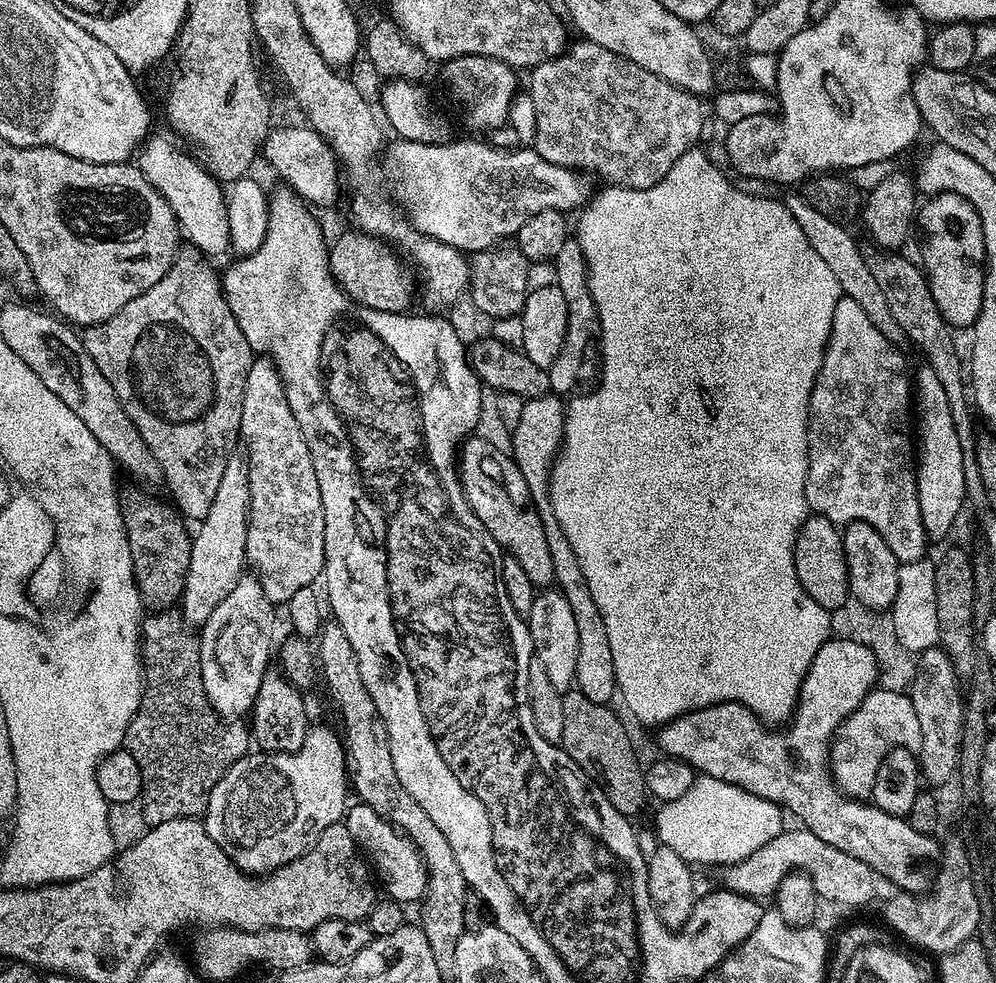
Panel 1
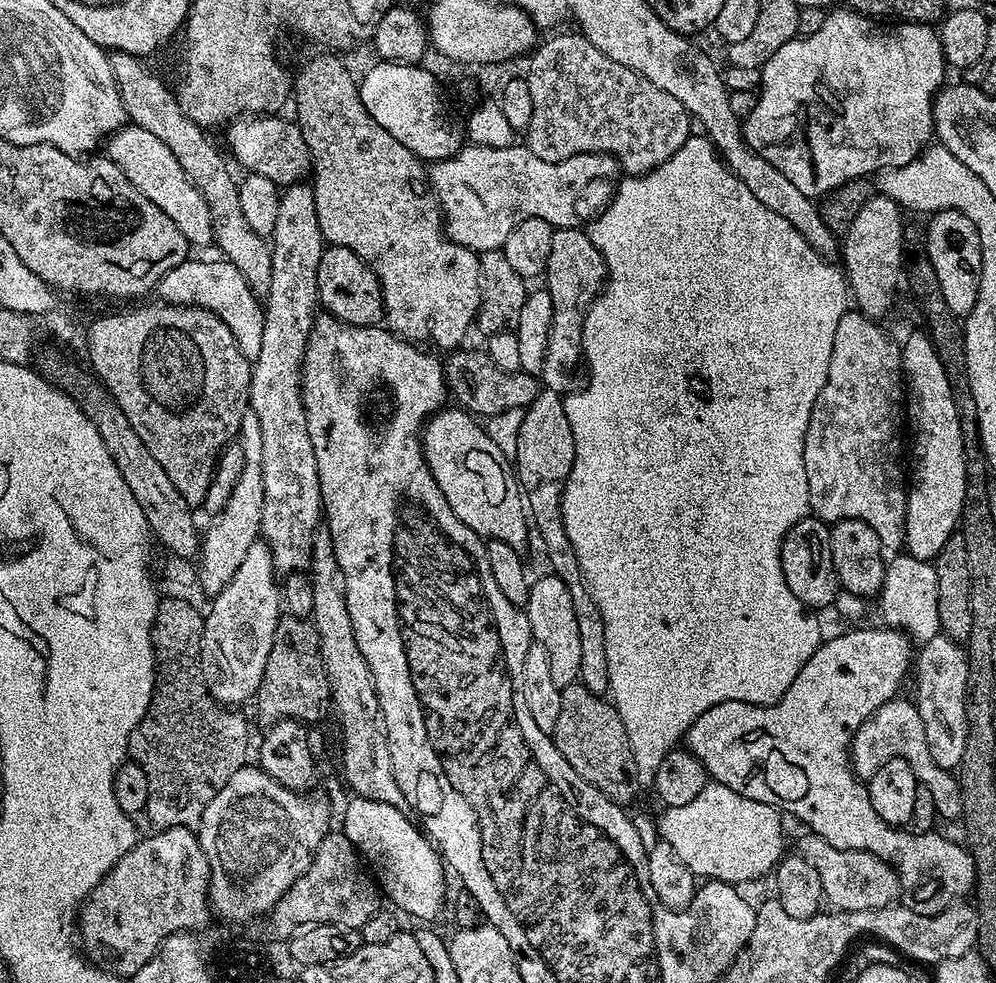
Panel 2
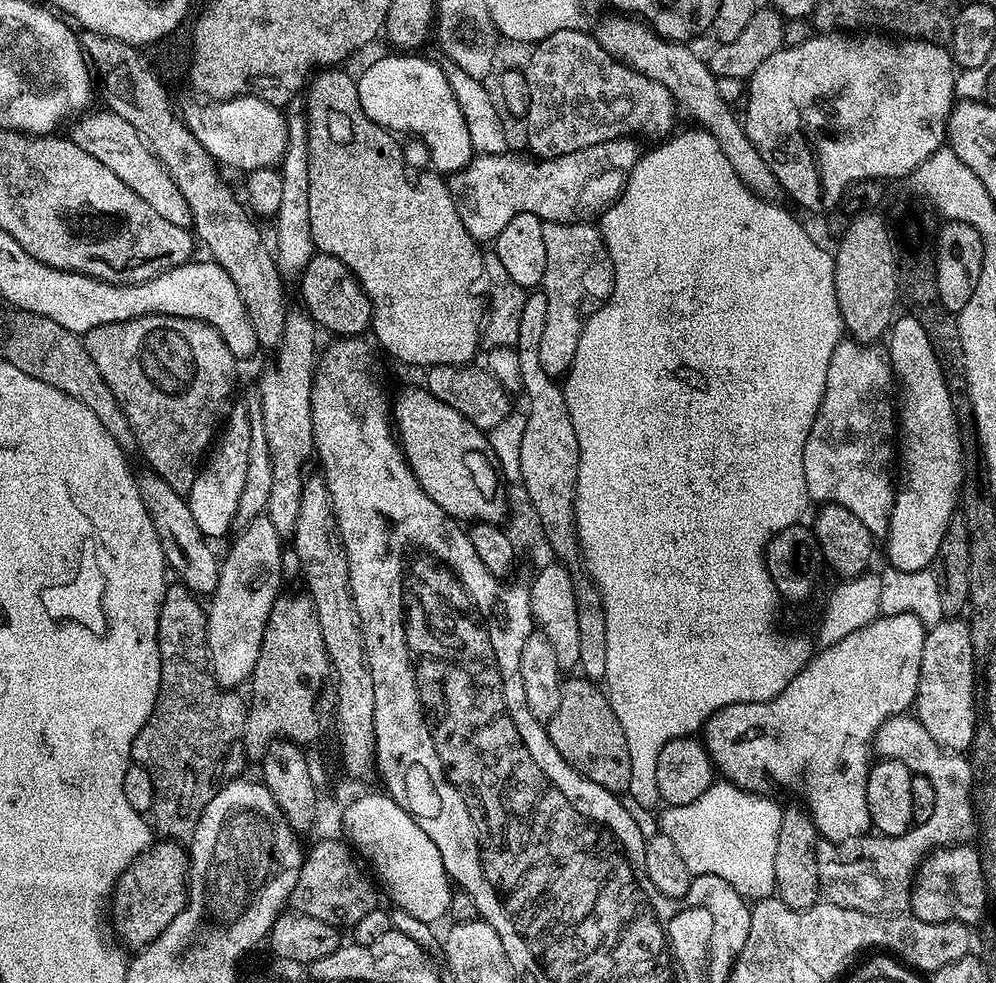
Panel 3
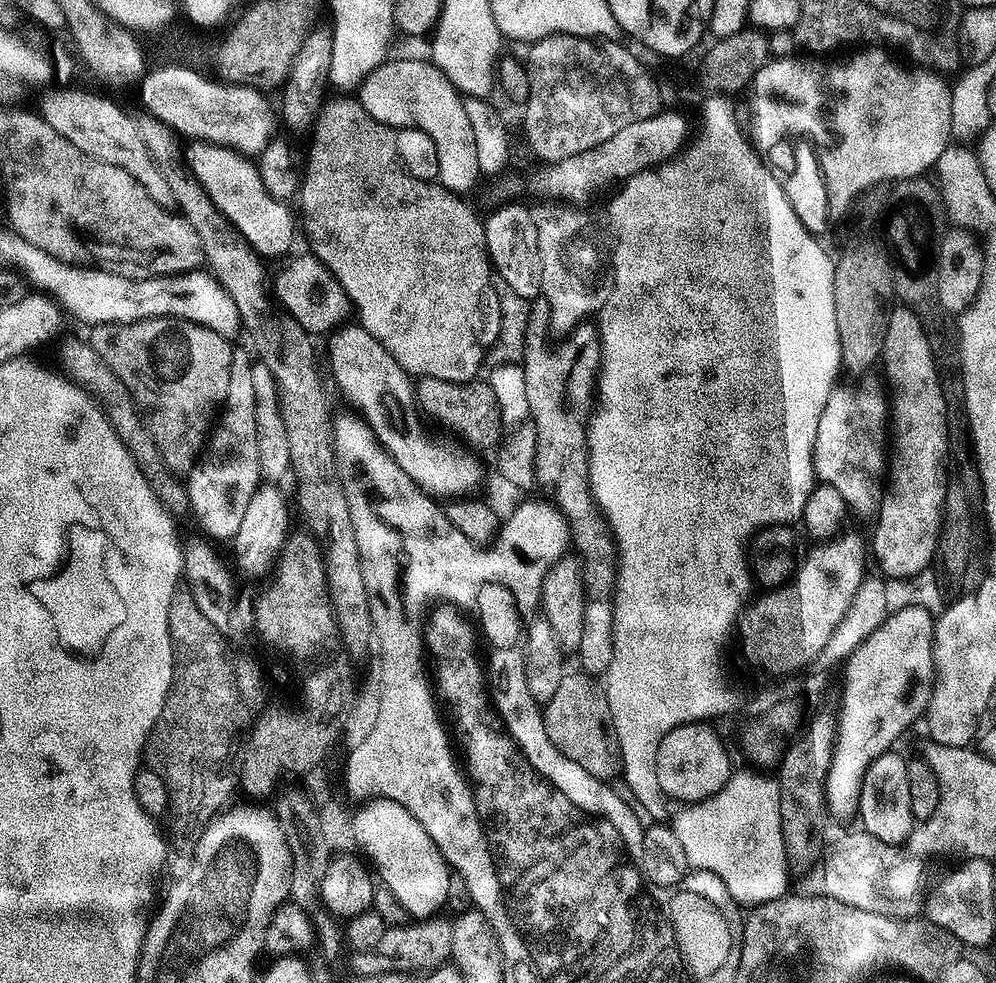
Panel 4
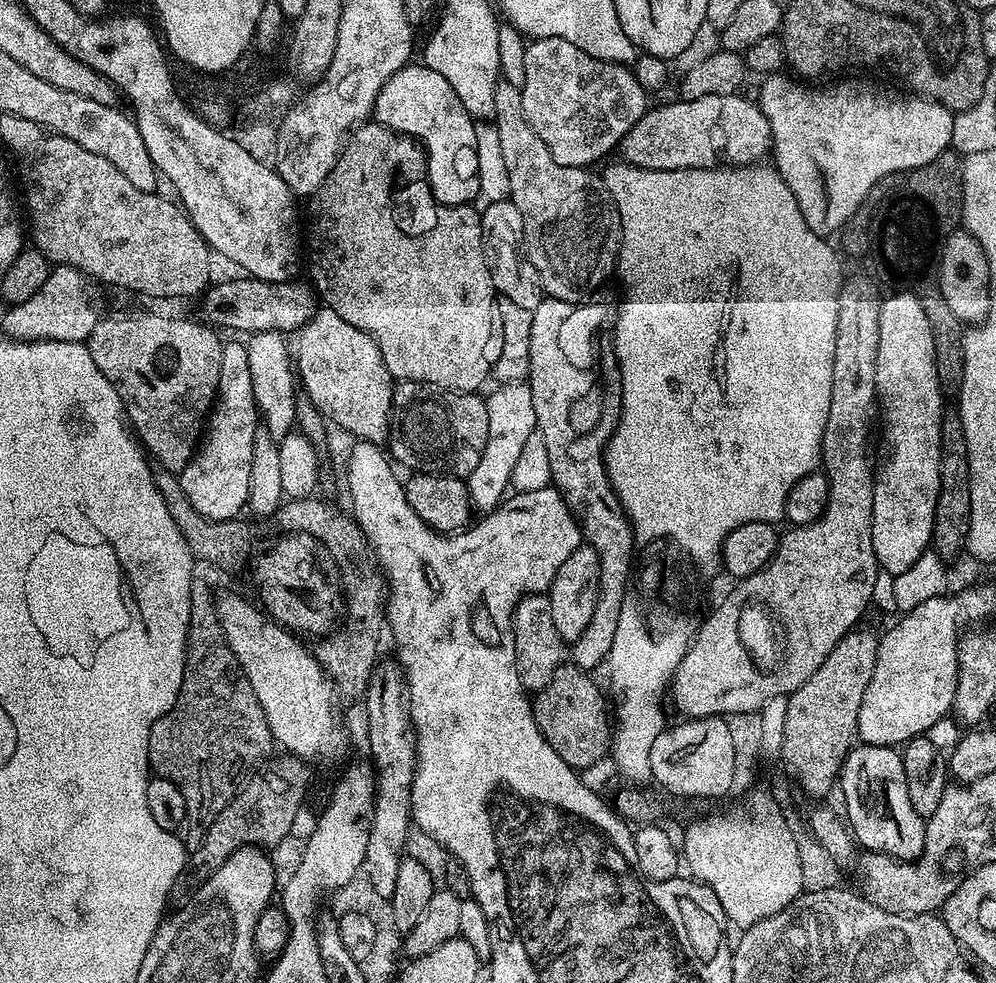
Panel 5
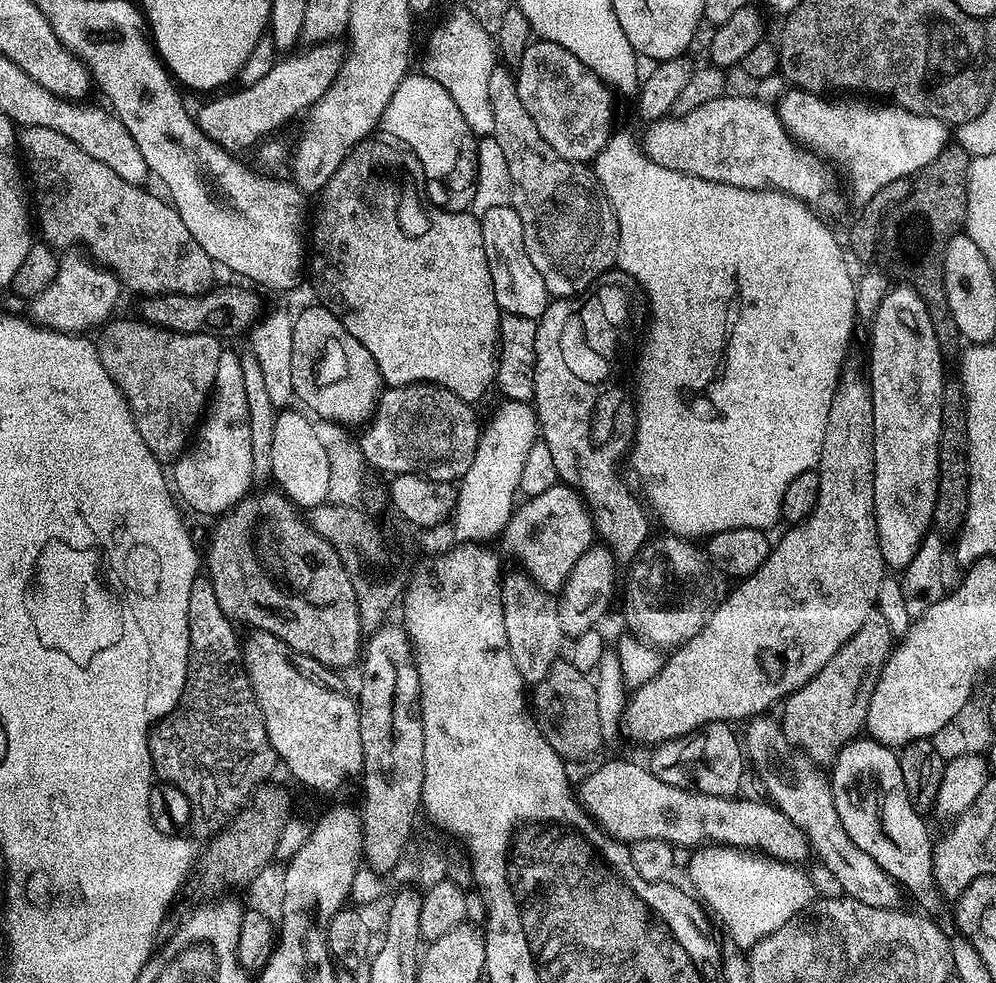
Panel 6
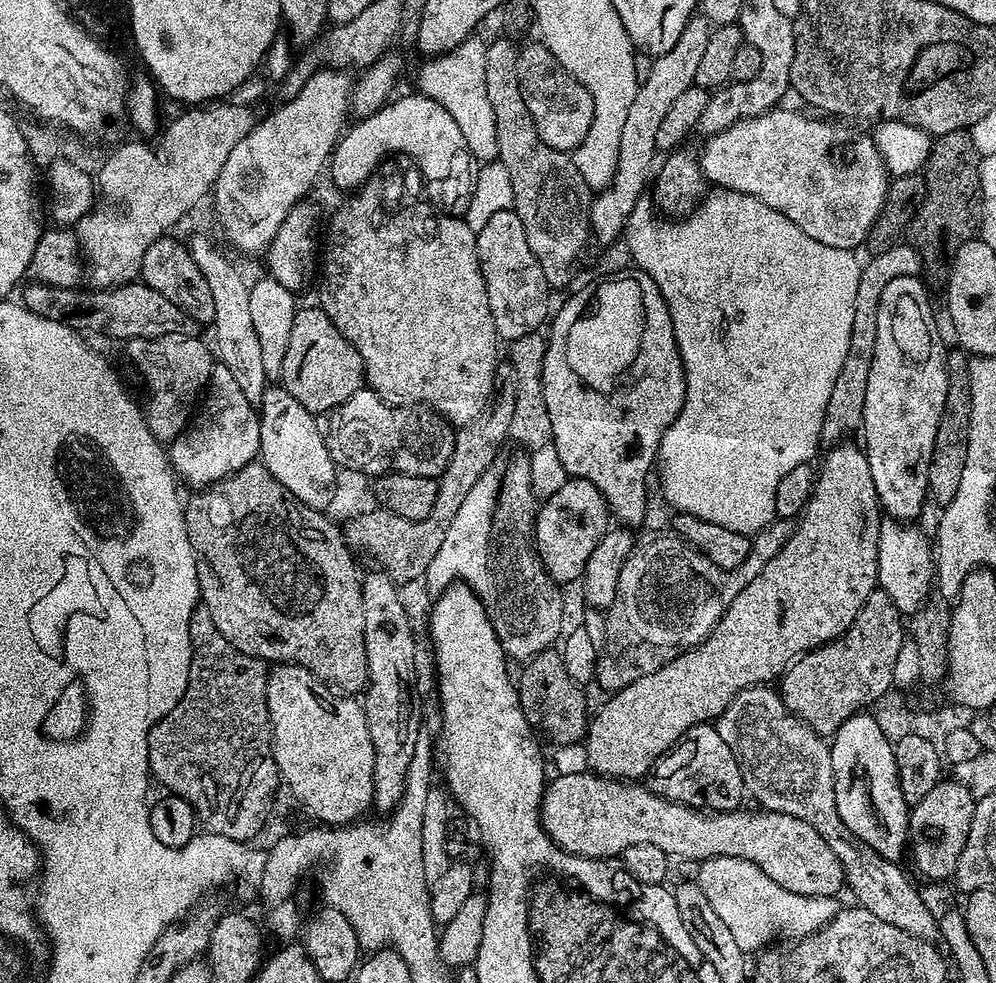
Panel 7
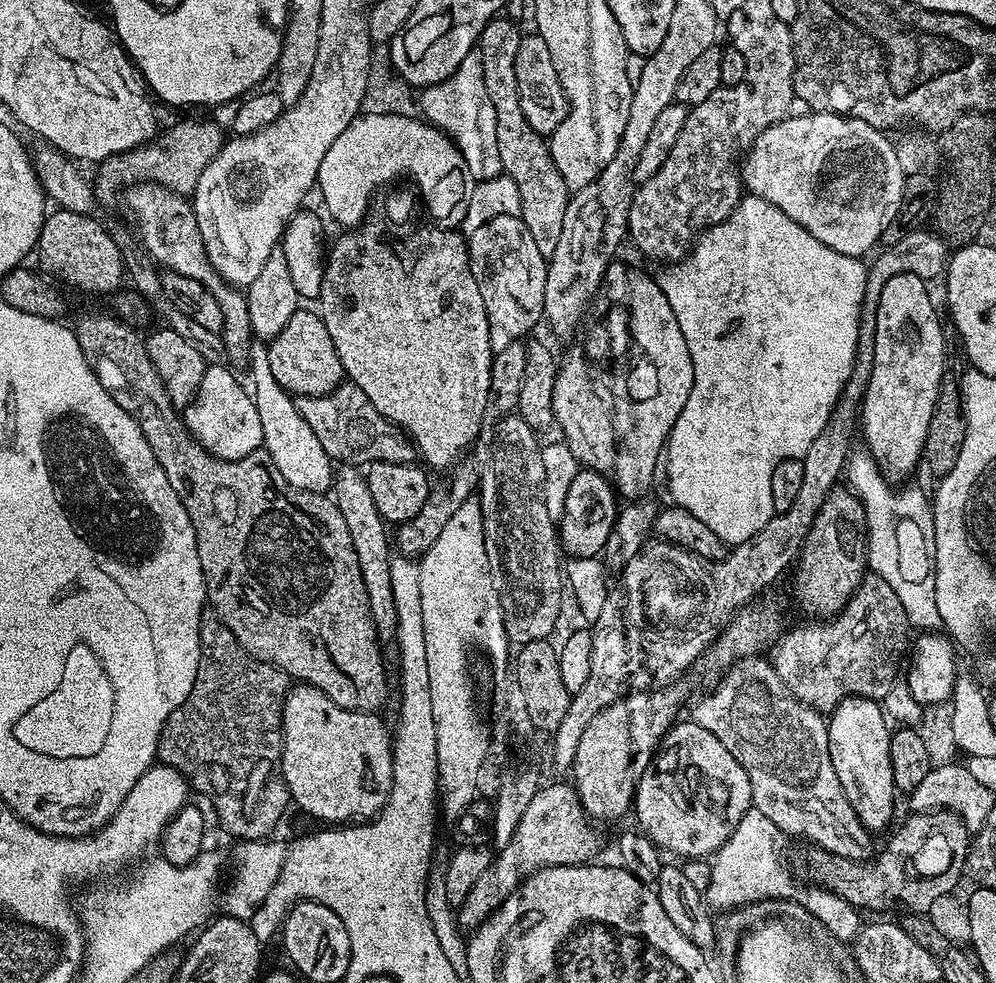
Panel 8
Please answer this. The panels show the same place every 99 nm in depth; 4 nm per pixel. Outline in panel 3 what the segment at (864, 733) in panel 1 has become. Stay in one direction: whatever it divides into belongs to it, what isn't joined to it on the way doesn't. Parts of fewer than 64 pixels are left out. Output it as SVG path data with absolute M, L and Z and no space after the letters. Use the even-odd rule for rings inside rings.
M894 714L887 720L876 735L874 748L885 760L901 760L907 768L911 768L918 776L930 778L936 786L936 814L932 836L921 834L914 843L917 850L925 854L931 853L937 846L964 846L968 840L977 835L978 812L974 807L974 777L972 761L967 755L957 754L941 748L930 734L926 734L926 726L912 714Z

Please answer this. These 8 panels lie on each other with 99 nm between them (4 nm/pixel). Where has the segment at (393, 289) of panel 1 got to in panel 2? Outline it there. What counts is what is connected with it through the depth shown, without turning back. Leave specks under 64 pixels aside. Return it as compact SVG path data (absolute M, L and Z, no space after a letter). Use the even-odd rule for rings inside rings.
M333 244L325 247L322 262L318 262L316 294L323 311L345 320L347 324L376 326L384 320L384 295L376 272L354 250Z

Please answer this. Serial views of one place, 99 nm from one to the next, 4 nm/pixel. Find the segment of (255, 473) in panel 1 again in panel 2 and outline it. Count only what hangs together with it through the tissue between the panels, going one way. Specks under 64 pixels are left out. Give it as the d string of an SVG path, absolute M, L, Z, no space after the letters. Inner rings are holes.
M297 182L287 185L281 191L280 201L278 202L278 219L274 222L274 230L270 237L270 247L272 250L272 261L270 262L270 282L266 289L268 295L267 304L263 307L264 313L264 333L260 336L260 349L255 360L251 361L252 381L248 391L248 402L251 415L256 415L255 431L262 436L262 486L264 487L264 501L262 502L262 516L260 518L260 536L265 544L268 545L272 555L272 565L276 567L277 573L287 574L298 572L309 567L312 559L312 539L315 538L318 529L322 524L322 501L320 499L320 483L318 482L318 466L314 458L314 446L310 442L310 434L306 430L306 416L304 414L304 402L300 398L301 382L300 370L304 363L304 345L308 342L308 333L311 332L314 323L314 311L312 307L317 307L318 297L316 294L316 275L318 274L318 262L322 262L322 254L326 247L326 241L322 230L318 226L318 214L314 206L314 194L307 183Z

